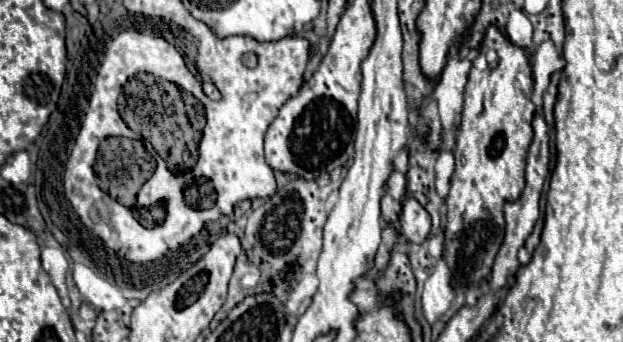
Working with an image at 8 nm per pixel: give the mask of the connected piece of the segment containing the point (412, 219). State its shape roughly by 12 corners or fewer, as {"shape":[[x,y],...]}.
{"shape":[[405,197],[401,235],[423,243],[431,217],[413,197]]}

